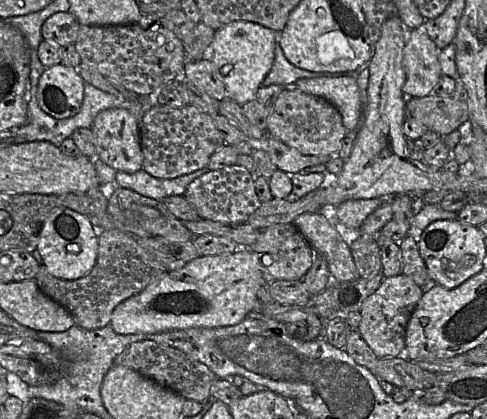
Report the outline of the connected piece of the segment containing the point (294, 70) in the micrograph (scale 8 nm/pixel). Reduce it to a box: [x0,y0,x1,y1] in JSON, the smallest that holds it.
[262,43,342,87]

